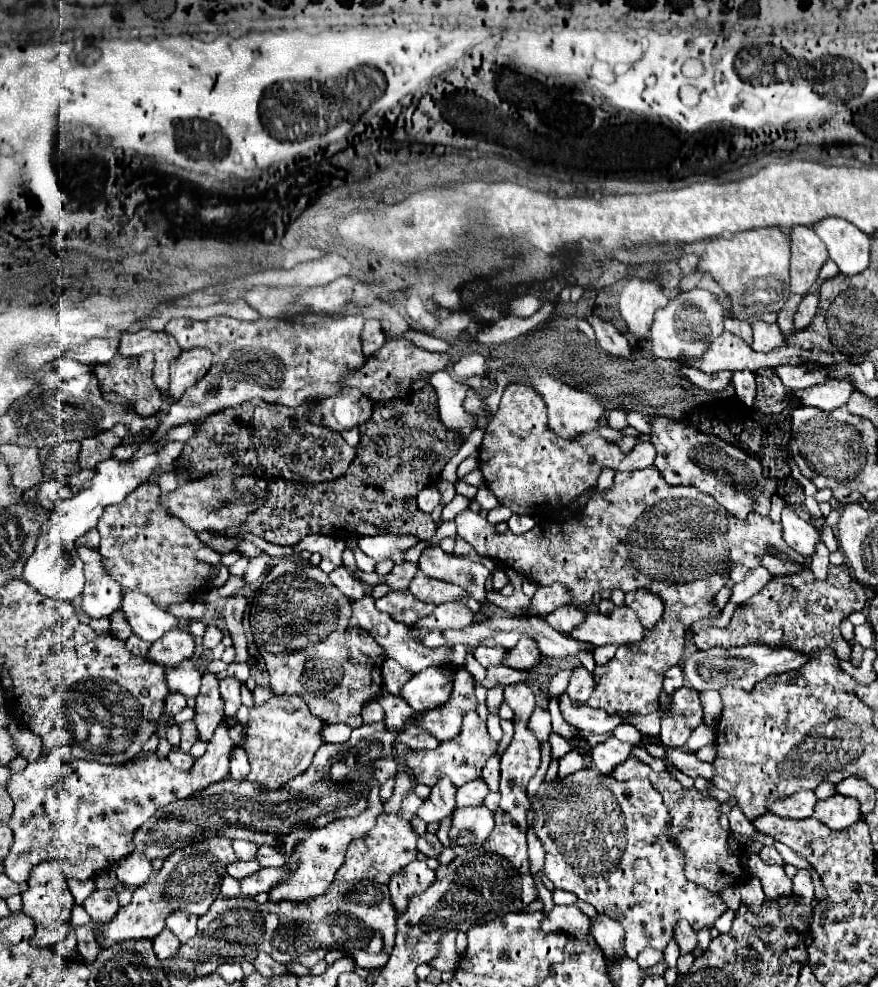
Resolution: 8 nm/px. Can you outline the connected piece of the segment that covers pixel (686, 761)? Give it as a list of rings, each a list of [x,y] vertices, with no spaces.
[[[669,748],[665,760],[671,762],[673,766],[677,766],[679,770],[683,770],[691,778],[703,776],[705,780],[711,780],[715,774],[715,766],[711,762],[699,760],[693,752],[689,752],[685,748]]]

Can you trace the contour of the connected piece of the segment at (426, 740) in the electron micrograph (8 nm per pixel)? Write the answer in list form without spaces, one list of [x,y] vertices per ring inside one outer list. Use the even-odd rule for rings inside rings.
[[[413,726],[407,728],[407,730],[401,730],[401,732],[397,734],[397,740],[399,740],[401,744],[413,748],[413,750],[431,750],[431,748],[437,748],[437,744],[439,744],[437,738],[429,736],[427,732],[421,732],[421,730],[413,728]]]

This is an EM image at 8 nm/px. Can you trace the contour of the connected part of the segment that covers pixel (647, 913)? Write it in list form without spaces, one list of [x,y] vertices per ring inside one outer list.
[[[587,768],[563,780],[559,778],[549,784],[541,784],[533,808],[533,830],[541,838],[547,852],[543,870],[545,876],[555,884],[555,888],[565,888],[577,894],[579,900],[593,904],[599,914],[607,914],[609,918],[621,922],[627,932],[623,944],[629,958],[635,960],[637,954],[647,946],[665,950],[673,936],[673,928],[681,918],[685,918],[695,930],[703,930],[713,928],[715,920],[727,910],[721,896],[685,880],[685,858],[677,850],[677,844],[669,842],[665,828],[669,814],[661,794],[649,784],[649,780],[635,778],[629,782],[617,782],[611,776],[601,776],[601,772],[595,768]]]

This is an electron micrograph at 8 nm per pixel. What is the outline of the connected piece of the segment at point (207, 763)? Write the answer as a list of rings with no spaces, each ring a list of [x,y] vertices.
[[[221,724],[217,726],[213,740],[209,740],[207,752],[195,760],[191,770],[177,770],[169,760],[157,760],[155,754],[151,754],[145,760],[129,760],[115,766],[105,766],[99,762],[85,762],[85,760],[69,758],[70,746],[55,746],[51,750],[43,750],[35,762],[29,762],[25,770],[13,772],[11,780],[7,784],[7,790],[15,802],[13,820],[9,820],[9,826],[15,834],[13,846],[9,850],[9,856],[5,858],[5,874],[15,882],[25,882],[31,868],[45,860],[59,860],[65,862],[65,876],[75,880],[89,880],[95,872],[103,868],[115,866],[121,858],[129,856],[133,848],[133,834],[135,830],[161,806],[185,800],[199,790],[205,790],[209,784],[215,784],[223,780],[229,774],[229,752],[235,744],[231,742],[227,728]]]

